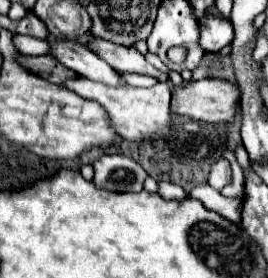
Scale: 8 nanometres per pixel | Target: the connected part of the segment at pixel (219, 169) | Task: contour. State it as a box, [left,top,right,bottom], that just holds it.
[208,157,232,189]

